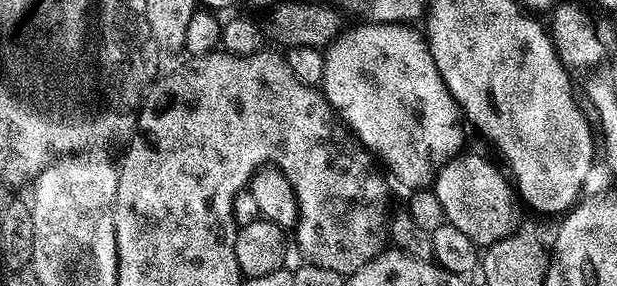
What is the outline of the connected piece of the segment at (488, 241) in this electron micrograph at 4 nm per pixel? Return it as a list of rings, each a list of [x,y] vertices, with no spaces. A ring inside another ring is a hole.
[[[466,154],[440,167],[433,189],[453,228],[461,228],[461,232],[465,232],[465,236],[469,236],[476,246],[486,248],[511,237],[520,229],[521,202],[504,171],[503,175],[493,163],[486,162],[479,154]]]

